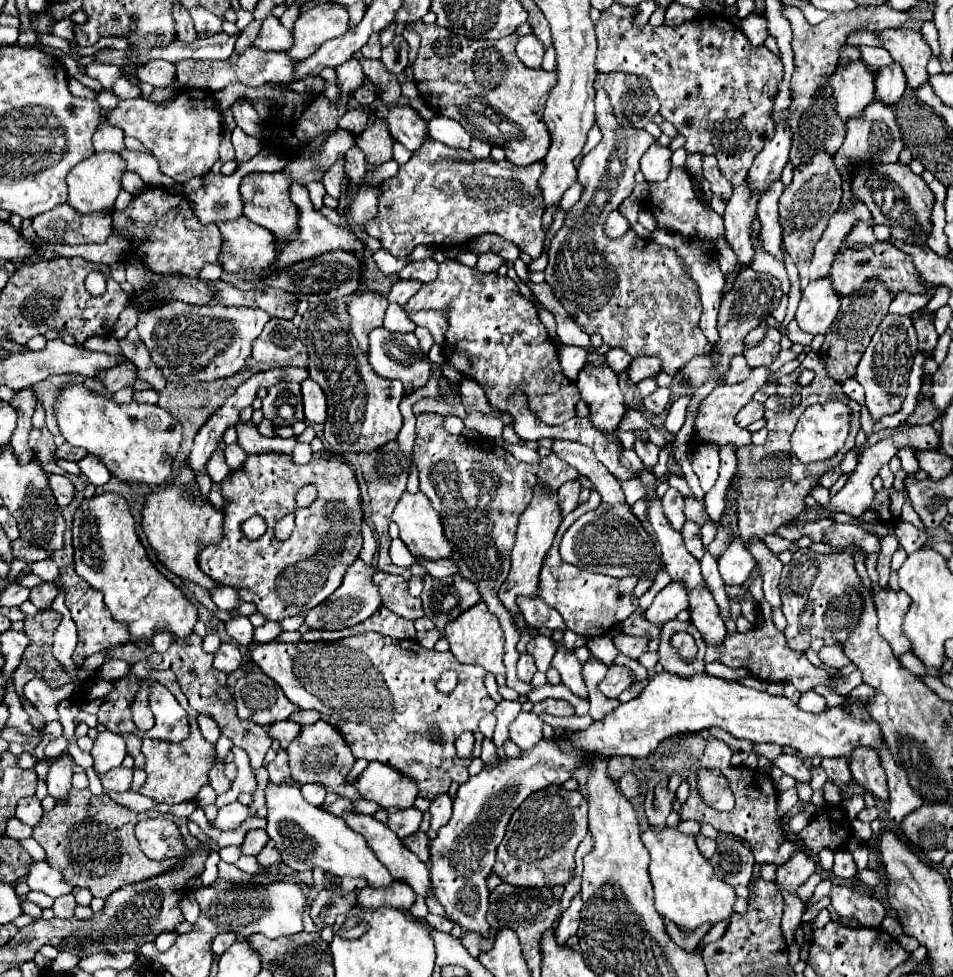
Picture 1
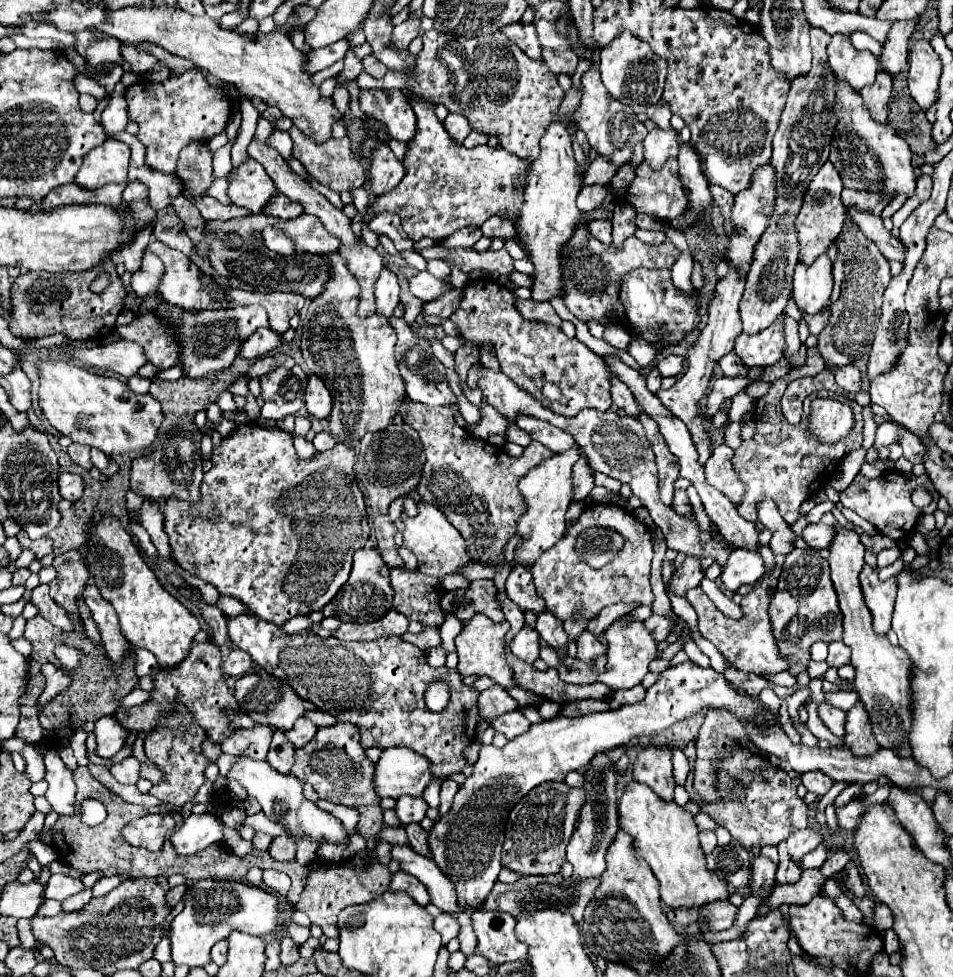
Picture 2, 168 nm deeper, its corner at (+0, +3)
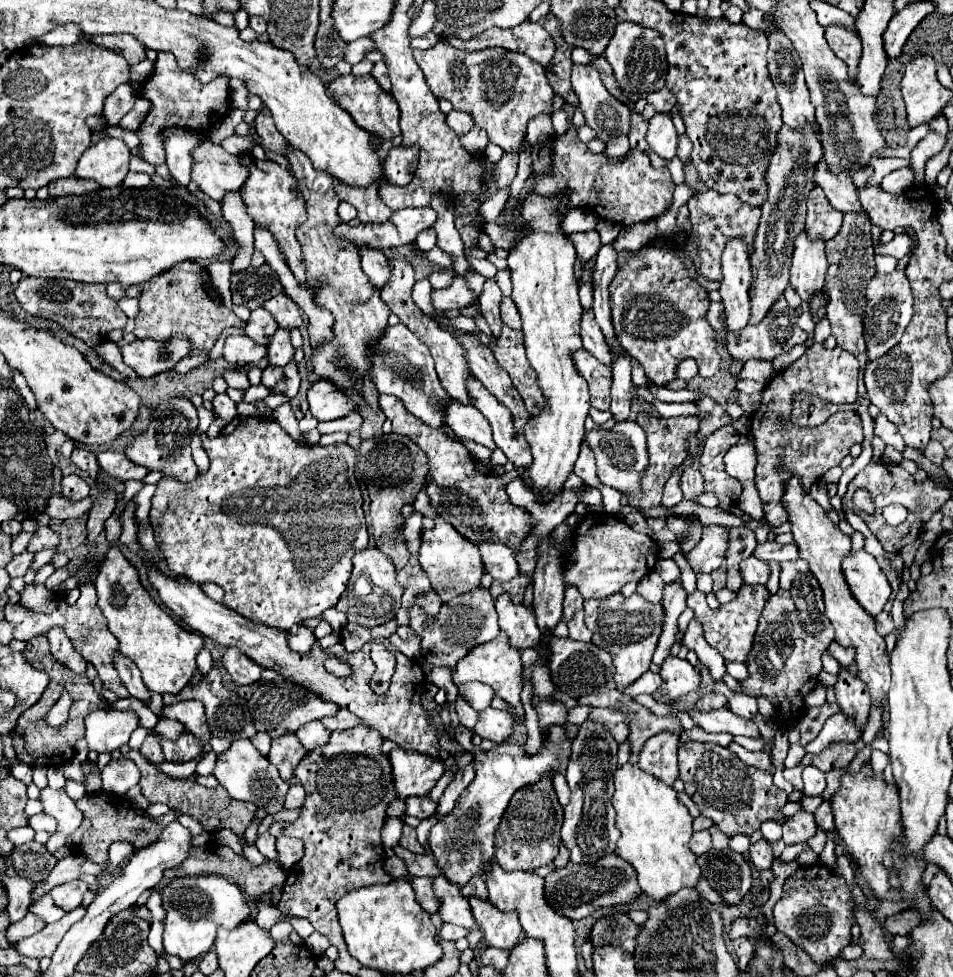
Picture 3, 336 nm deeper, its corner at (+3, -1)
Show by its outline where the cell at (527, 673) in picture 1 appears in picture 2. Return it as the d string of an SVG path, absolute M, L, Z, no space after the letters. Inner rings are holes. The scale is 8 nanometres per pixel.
M525 626L511 642L511 648L513 648L513 654L527 662L527 664L533 664L537 658L539 658L539 632Z

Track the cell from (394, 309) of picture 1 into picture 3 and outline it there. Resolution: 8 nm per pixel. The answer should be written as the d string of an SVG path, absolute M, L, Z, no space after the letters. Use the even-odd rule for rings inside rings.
M360 246L360 260L366 276L372 280L376 288L382 288L388 282L390 268L388 268L388 258L370 246Z

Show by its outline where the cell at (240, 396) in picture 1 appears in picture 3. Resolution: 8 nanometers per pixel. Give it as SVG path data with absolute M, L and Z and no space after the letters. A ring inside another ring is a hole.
M284 328L276 330L276 336L272 338L272 344L268 346L268 358L270 358L270 364L276 364L276 366L284 366L294 358L290 330L284 330Z

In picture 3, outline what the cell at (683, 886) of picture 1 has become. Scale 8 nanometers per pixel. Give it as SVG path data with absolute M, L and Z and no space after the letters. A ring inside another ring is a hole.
M630 762L614 772L614 786L612 806L616 810L616 828L622 832L616 852L636 868L642 892L652 900L664 900L664 896L684 886L696 886L702 872L696 856L688 848L692 816L678 800L676 790Z

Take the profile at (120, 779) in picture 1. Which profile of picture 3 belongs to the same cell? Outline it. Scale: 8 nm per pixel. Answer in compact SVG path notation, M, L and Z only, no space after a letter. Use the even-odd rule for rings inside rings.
M126 758L110 760L100 774L102 774L102 788L106 792L118 794L118 796L127 792L130 800L134 800L141 794L141 787L138 784L140 772L138 772L136 764L132 764L132 760L126 760Z

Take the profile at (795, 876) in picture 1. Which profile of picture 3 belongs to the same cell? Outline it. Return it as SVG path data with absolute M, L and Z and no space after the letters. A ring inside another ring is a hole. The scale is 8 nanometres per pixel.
M800 810L794 816L786 818L782 822L782 832L784 832L784 842L786 844L798 844L798 842L806 842L810 836L814 836L816 832L816 822L814 816Z

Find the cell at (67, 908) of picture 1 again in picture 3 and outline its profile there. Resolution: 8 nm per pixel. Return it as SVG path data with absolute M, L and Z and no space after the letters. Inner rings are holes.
M28 912L22 920L18 920L18 922L14 922L14 924L8 926L8 930L6 930L6 940L10 942L10 946L14 946L14 944L18 944L22 938L28 938L28 936L34 936L36 932L40 932L44 926L46 926L46 924L44 924L42 918L38 918L36 914L30 914L30 912Z

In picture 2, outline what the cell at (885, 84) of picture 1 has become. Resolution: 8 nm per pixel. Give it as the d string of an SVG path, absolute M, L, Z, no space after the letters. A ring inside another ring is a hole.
M895 22L895 28L889 32L889 40L883 44L883 54L879 58L881 68L897 76L909 70L907 52L909 52L909 36L913 32L915 22Z

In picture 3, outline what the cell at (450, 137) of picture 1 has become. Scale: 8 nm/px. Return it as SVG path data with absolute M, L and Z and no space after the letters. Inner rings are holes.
M452 110L448 114L448 126L452 126L452 130L458 132L458 136L464 136L466 132L470 132L474 128L474 120L472 120L472 116L468 116L468 112Z

